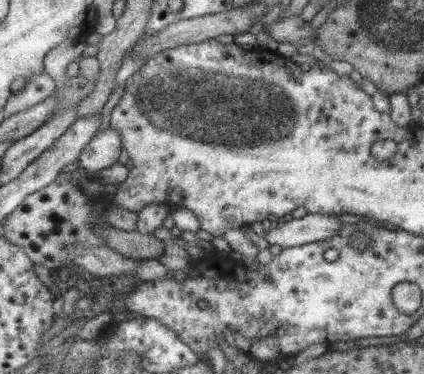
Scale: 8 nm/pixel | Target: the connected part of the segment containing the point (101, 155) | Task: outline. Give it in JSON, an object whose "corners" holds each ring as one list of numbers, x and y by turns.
{"corners":[[109,127,91,137,78,156,77,166,83,168,89,179,93,172,117,163,119,152,121,152,119,133]]}

